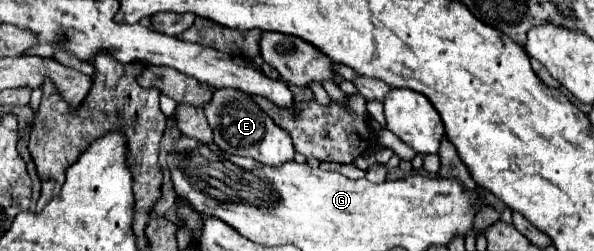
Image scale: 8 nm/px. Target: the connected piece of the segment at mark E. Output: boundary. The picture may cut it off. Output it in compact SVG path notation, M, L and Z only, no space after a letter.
M234 88L214 90L212 102L204 106L204 112L206 112L210 128L214 130L214 142L224 152L254 158L260 164L268 164L268 166L276 166L276 164L294 160L294 146L292 146L288 132L284 132L280 126L276 126L274 120L268 114L264 114L250 100L248 94L234 90Z

